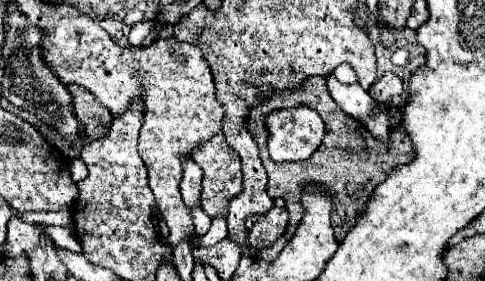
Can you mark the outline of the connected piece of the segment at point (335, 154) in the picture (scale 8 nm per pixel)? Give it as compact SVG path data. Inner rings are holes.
M307 77L303 81L303 85L299 89L275 89L275 93L265 95L261 103L257 103L255 107L249 109L247 117L245 117L245 129L253 135L257 147L259 147L259 157L263 161L263 167L269 175L269 183L267 183L267 193L271 199L283 197L287 201L287 211L291 215L287 231L269 247L259 251L259 259L263 261L273 261L281 249L285 247L285 243L293 237L299 221L303 219L303 187L307 185L319 185L331 199L333 211L331 211L331 225L335 229L335 239L341 241L345 237L345 233L351 229L357 213L361 213L361 209L365 207L365 201L369 197L369 193L373 193L373 187L377 187L387 173L399 165L409 161L413 145L407 137L407 133L403 129L391 129L389 133L389 143L381 143L379 139L375 139L367 129L361 127L361 123L357 123L353 117L341 113L341 109L337 109L337 103L331 99L329 89L327 89L327 81L325 77ZM299 105L307 105L311 109L315 109L321 119L325 121L325 137L323 143L317 147L317 151L313 153L313 157L309 157L307 161L285 161L285 163L275 163L269 159L267 155L267 131L265 131L265 113L271 113L275 109L287 109L287 107L299 107Z

